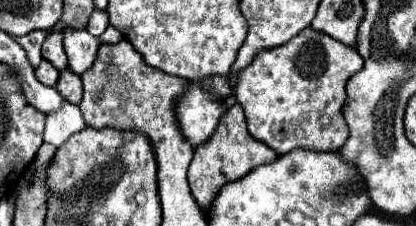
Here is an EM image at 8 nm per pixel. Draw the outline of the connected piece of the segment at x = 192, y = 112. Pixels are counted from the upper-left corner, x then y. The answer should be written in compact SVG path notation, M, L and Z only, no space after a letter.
M192 83L190 89L178 101L176 113L182 133L196 147L214 133L220 115L224 113L224 107L220 99L212 97L202 87L202 83Z

